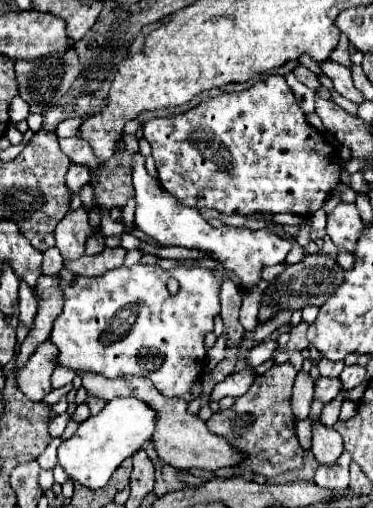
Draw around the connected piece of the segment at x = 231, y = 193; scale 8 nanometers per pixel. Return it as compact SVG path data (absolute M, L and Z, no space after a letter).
M272 74L266 76L262 80L258 80L250 90L246 92L234 92L234 94L220 94L216 98L204 100L200 106L180 114L180 116L172 116L172 118L154 118L150 122L144 124L144 138L150 142L152 146L152 158L156 160L156 170L158 170L158 178L162 188L166 188L166 192L170 192L178 202L192 206L192 208L214 208L222 214L242 214L242 216L252 216L252 214L278 214L278 212L290 212L290 214L298 214L298 216L312 216L316 210L322 208L322 204L326 202L326 198L332 194L332 190L336 188L336 184L340 182L340 172L342 172L342 160L338 156L338 152L334 150L334 146L314 128L306 122L304 112L300 110L300 106L294 100L292 90L288 88L284 76Z

